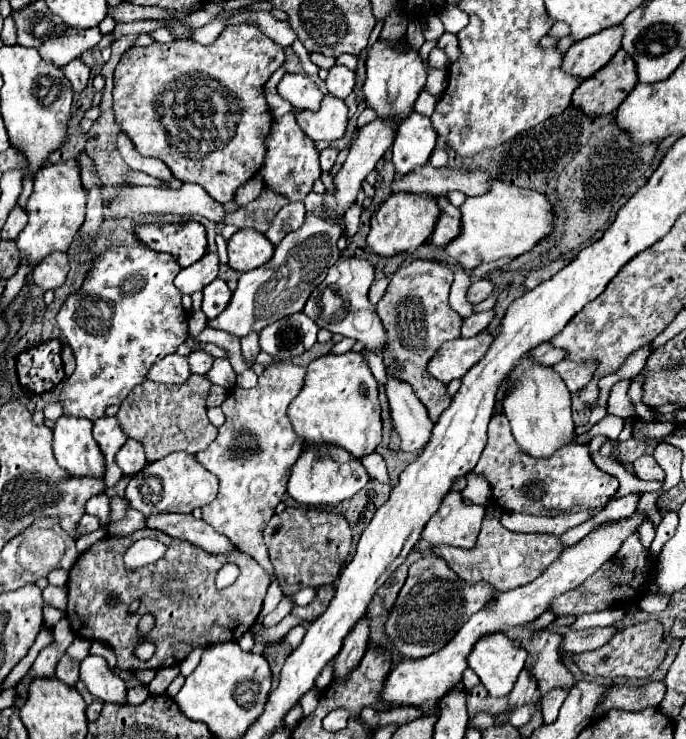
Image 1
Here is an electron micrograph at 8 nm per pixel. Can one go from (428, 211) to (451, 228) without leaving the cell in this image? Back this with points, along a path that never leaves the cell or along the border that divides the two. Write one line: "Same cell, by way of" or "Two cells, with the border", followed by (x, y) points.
Two cells, with the border (429, 243), (433, 230), (436, 228), (437, 220), (442, 214), (442, 208), (437, 202), (436, 197)

